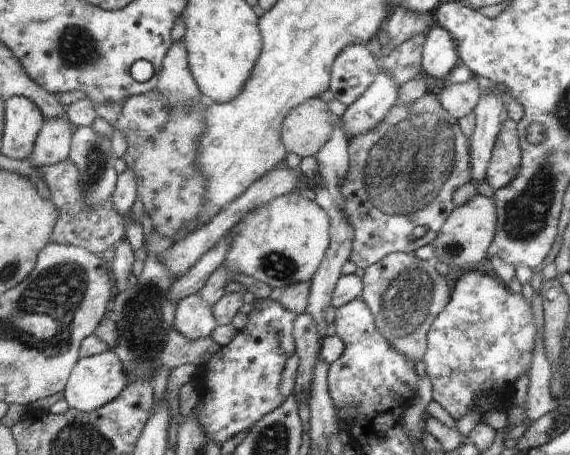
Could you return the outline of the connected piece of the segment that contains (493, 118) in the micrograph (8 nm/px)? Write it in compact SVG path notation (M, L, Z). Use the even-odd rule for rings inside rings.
M495 90L488 96L480 97L474 108L475 128L469 142L471 148L471 184L477 188L484 183L491 153L495 146L501 125L508 119L506 107L500 101L500 92Z

